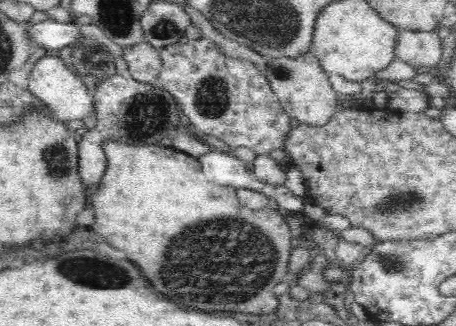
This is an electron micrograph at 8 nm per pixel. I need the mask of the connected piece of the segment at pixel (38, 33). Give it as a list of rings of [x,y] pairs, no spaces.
[[[52,19],[35,22],[27,29],[27,35],[30,35],[36,47],[45,50],[63,49],[82,36],[70,21],[60,22]]]

